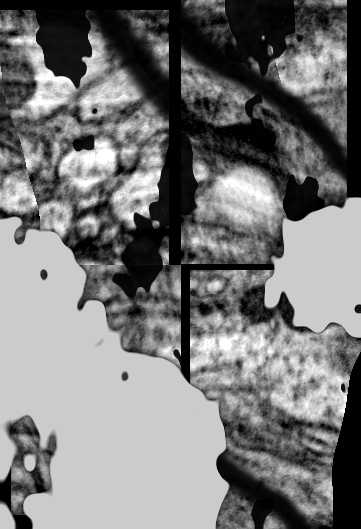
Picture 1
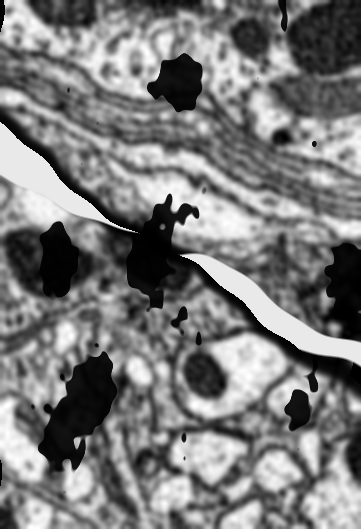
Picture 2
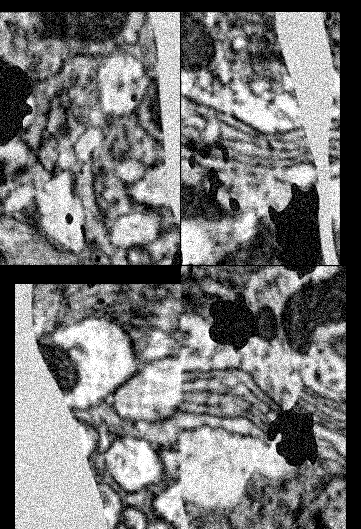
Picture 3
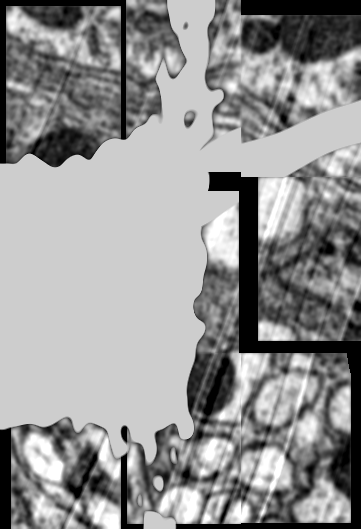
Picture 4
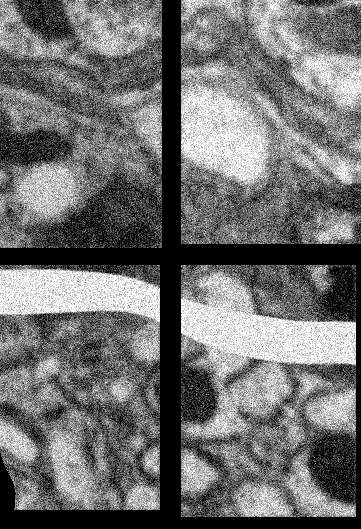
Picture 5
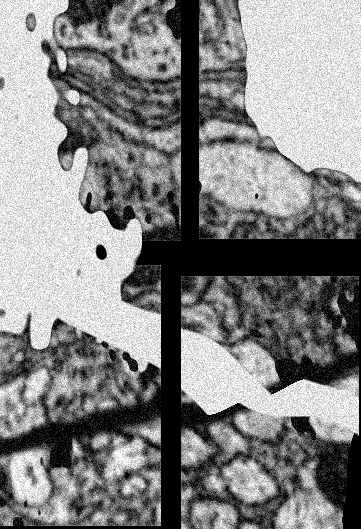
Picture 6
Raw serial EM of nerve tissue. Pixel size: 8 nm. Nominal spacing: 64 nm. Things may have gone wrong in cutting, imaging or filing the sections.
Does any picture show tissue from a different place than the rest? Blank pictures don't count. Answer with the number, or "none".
none

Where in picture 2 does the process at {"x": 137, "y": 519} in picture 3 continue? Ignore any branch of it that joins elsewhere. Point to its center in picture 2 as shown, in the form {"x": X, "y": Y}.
{"x": 274, "y": 519}

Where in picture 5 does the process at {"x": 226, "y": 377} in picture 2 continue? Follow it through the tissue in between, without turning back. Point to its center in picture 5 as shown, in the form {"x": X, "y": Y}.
{"x": 216, "y": 396}

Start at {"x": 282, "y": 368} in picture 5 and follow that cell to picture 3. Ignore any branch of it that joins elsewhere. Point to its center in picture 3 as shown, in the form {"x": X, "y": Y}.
{"x": 151, "y": 396}

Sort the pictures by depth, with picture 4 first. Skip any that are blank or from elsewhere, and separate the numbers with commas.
4, 1, 3, 5, 6, 2

